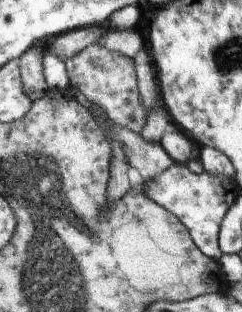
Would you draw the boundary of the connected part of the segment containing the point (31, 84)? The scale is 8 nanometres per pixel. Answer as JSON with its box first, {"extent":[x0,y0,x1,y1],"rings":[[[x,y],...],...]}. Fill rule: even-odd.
{"extent":[16,39,50,103],"rings":[[[50,39],[39,40],[16,59],[22,90],[31,103],[39,100],[48,89],[42,75],[41,59],[42,54],[47,51],[49,41]]]}

